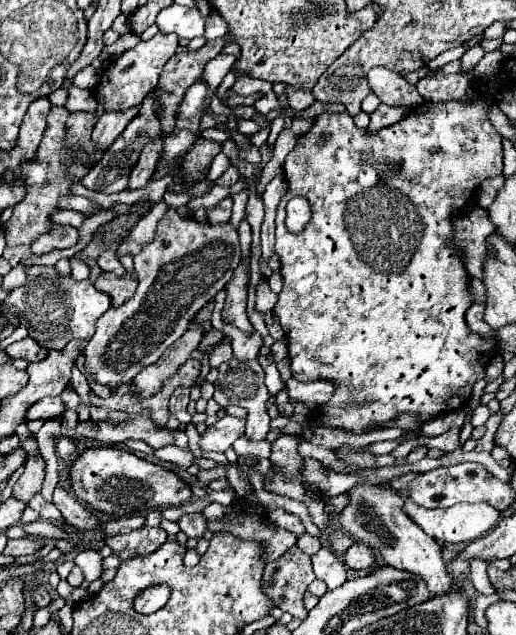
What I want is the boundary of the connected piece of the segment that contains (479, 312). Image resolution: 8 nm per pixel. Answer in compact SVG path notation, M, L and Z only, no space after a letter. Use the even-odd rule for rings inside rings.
M473 302L473 304L467 308L465 320L467 320L467 326L469 326L473 332L477 332L479 336L493 336L491 328L489 328L487 322L483 320L483 304Z

